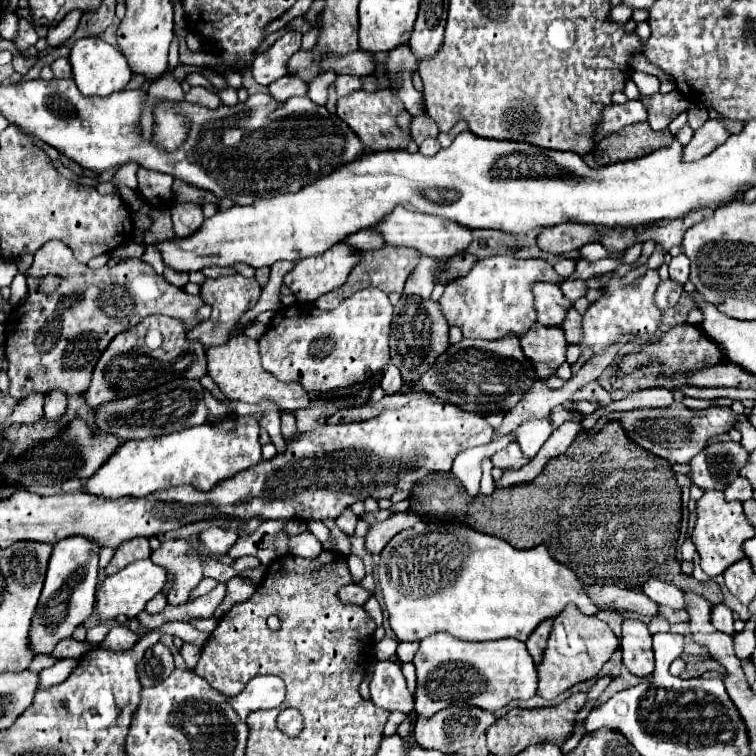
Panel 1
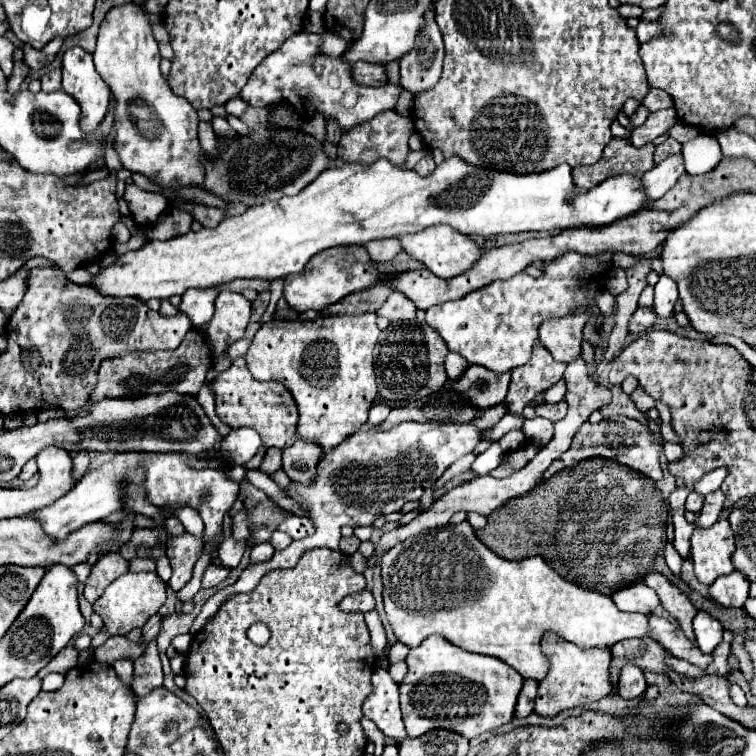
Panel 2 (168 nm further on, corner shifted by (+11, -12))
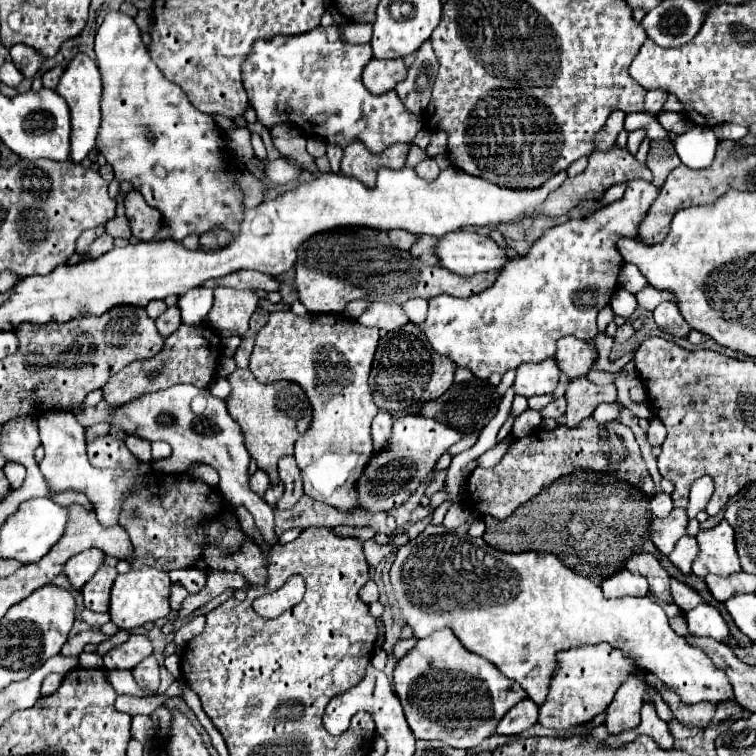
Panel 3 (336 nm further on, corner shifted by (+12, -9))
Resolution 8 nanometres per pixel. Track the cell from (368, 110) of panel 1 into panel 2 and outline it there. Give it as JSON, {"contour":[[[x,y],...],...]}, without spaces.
{"contour":[[[393,110],[377,114],[377,118],[359,124],[347,132],[343,132],[343,138],[337,148],[337,156],[341,162],[359,162],[359,164],[373,164],[377,158],[387,158],[395,166],[403,166],[409,154],[407,140],[413,132],[413,122],[411,118],[405,118]]]}

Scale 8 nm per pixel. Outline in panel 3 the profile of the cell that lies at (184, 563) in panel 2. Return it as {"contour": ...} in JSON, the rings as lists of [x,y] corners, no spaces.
{"contour":[[[172,585],[172,591],[170,591],[170,607],[172,611],[178,611],[182,599],[186,599],[188,591],[182,587],[182,585]]]}

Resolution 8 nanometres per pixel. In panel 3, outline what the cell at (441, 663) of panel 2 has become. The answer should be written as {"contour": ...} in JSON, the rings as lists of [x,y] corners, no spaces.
{"contour":[[[440,629],[426,639],[418,639],[414,649],[394,669],[394,691],[416,739],[440,739],[456,749],[478,747],[486,737],[496,733],[496,727],[508,709],[526,697],[526,691],[516,681],[502,675],[496,665],[464,649],[450,629]]]}

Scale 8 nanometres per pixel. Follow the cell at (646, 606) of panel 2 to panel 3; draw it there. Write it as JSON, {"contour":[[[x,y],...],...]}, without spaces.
{"contour":[[[624,569],[624,573],[614,573],[608,581],[602,583],[604,597],[618,599],[618,597],[644,597],[648,595],[648,583],[644,577],[638,577],[638,573],[630,573]]]}

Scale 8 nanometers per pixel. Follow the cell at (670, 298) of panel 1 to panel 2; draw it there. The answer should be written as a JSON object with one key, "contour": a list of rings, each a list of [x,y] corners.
{"contour":[[[637,308],[637,312],[633,314],[633,318],[629,320],[629,332],[631,334],[641,334],[645,330],[649,330],[653,326],[653,322],[657,320],[655,310],[645,310],[645,308]]]}

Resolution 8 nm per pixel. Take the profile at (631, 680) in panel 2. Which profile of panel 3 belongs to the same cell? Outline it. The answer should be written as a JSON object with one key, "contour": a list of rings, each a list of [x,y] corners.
{"contour":[[[634,675],[634,677],[628,677],[624,685],[620,685],[620,689],[614,695],[614,701],[608,707],[606,725],[610,733],[620,733],[640,723],[640,709],[644,703],[644,695],[652,697],[661,720],[667,723],[672,718],[672,712],[660,693],[654,687],[650,687],[646,681]]]}

